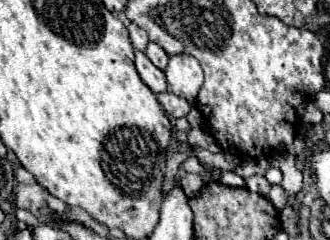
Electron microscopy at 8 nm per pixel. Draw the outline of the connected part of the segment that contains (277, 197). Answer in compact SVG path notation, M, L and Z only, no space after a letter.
M272 186L270 194L268 194L268 200L272 202L272 206L274 206L278 212L282 212L282 208L284 208L286 202L288 202L288 194L286 194L280 186Z

